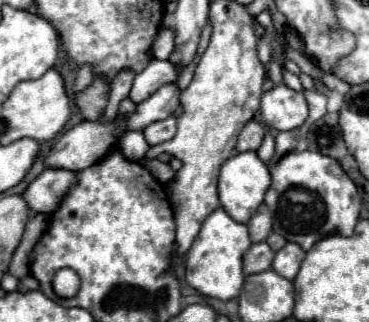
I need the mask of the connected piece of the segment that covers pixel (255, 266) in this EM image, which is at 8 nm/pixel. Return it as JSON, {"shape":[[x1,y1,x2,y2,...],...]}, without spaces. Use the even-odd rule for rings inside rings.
{"shape":[[261,242,261,244,253,244,247,254,243,256,243,272,245,276,249,274,259,274,259,272,265,272,267,268,271,268,271,262,273,262,273,252,269,248,267,242]]}

